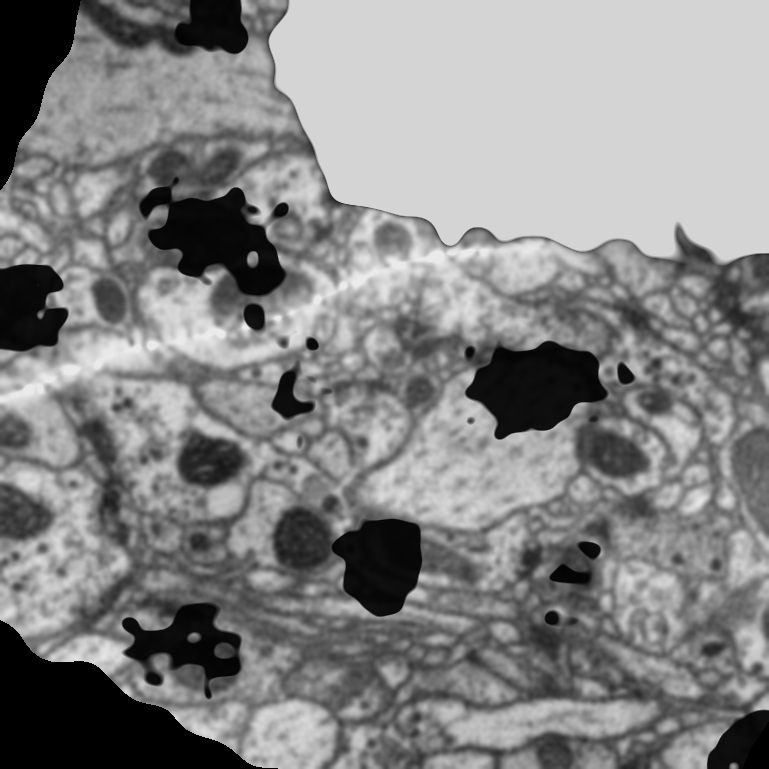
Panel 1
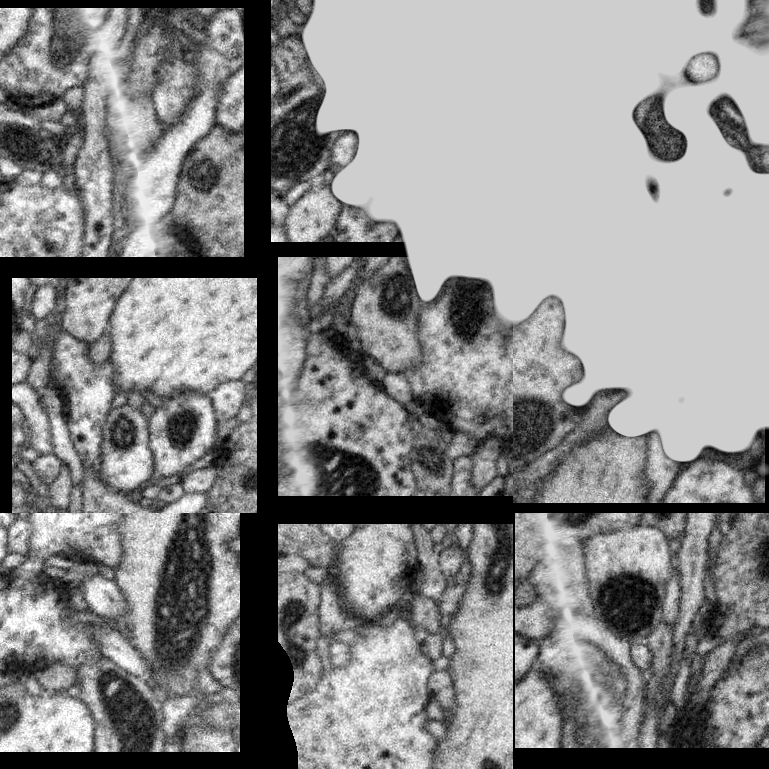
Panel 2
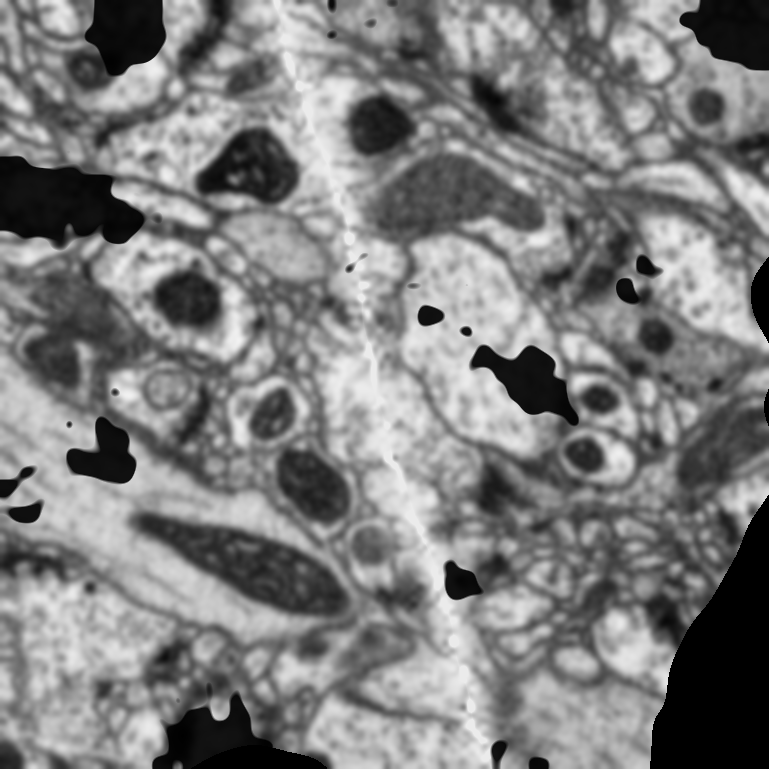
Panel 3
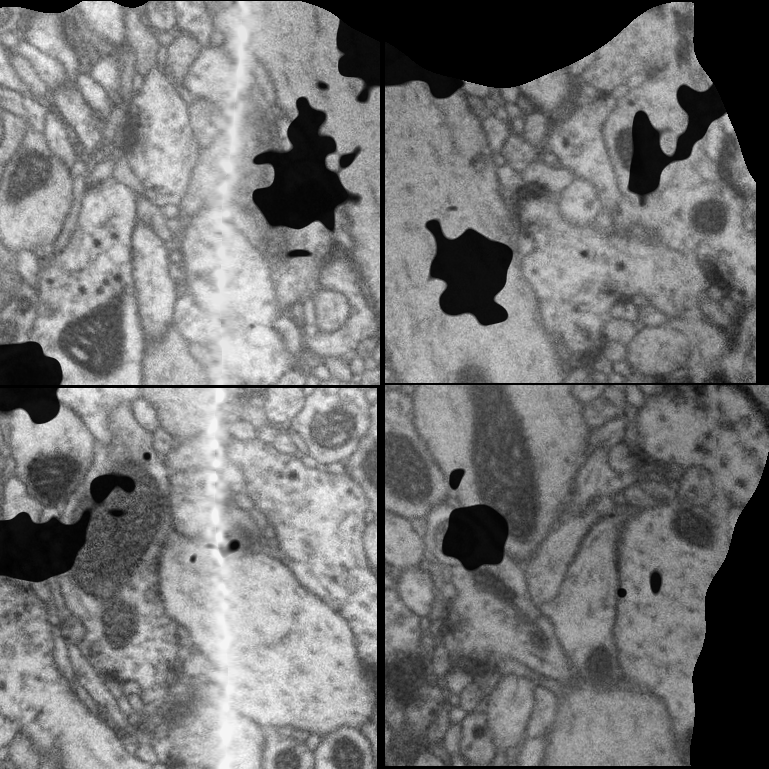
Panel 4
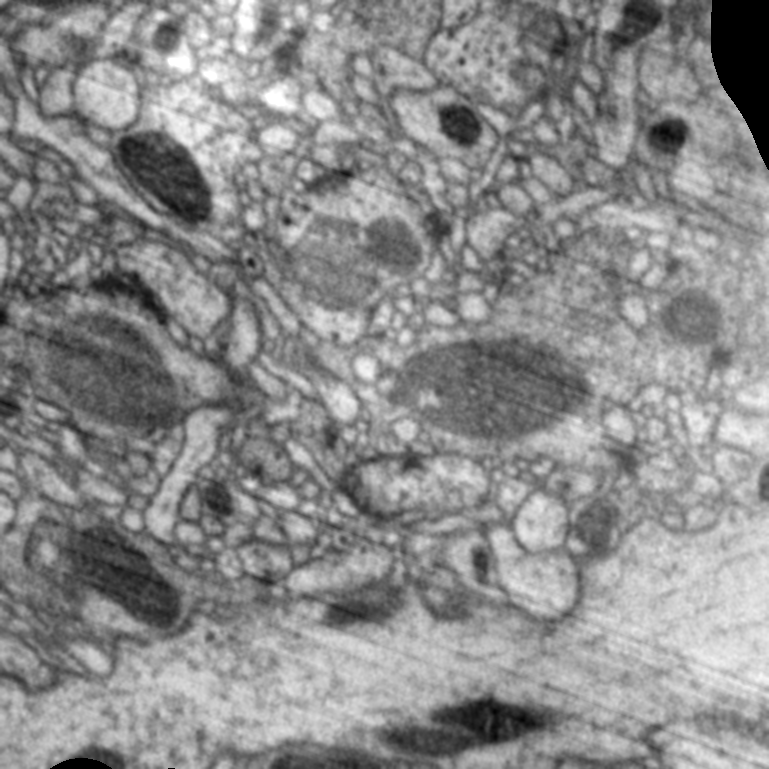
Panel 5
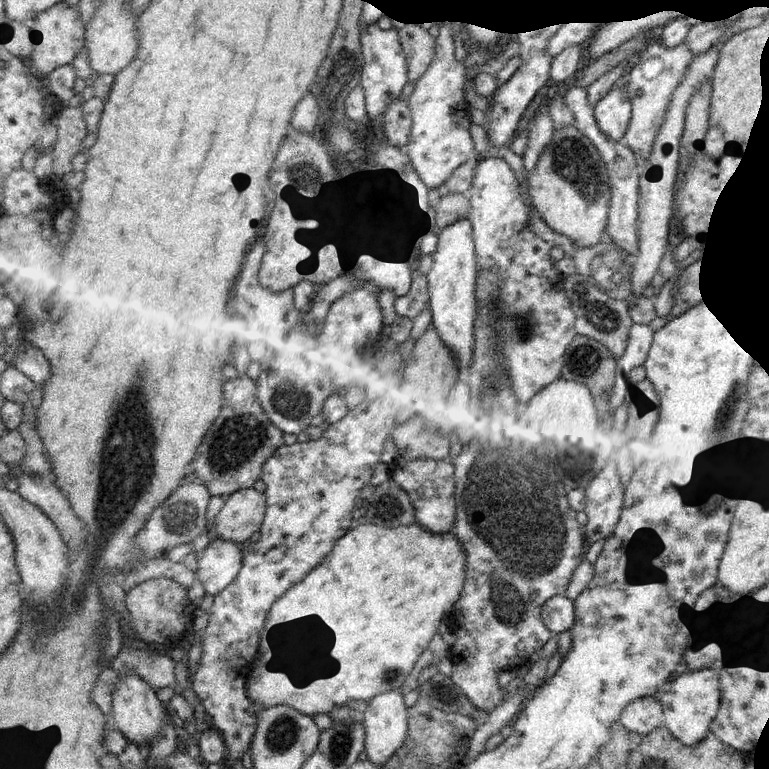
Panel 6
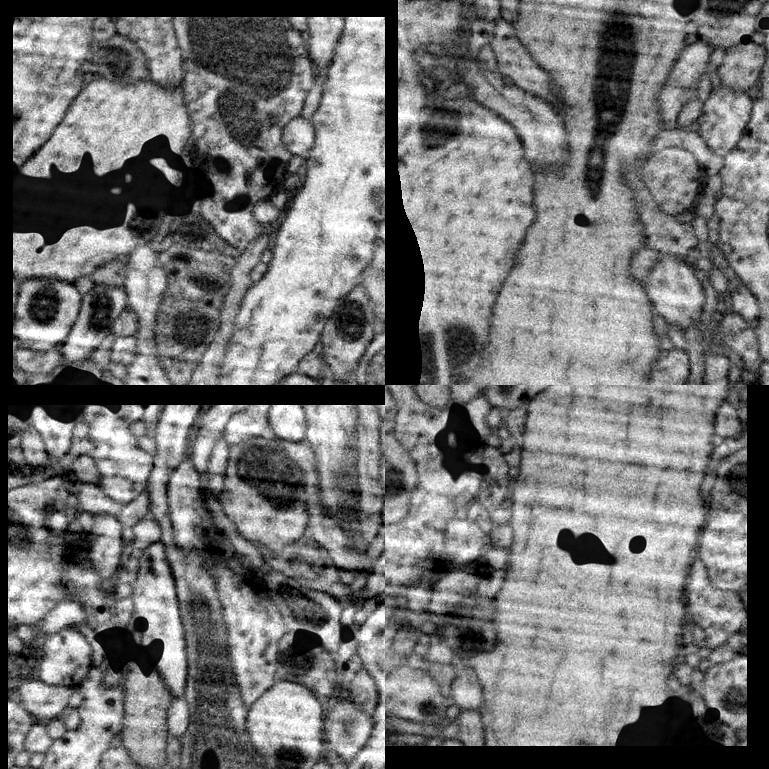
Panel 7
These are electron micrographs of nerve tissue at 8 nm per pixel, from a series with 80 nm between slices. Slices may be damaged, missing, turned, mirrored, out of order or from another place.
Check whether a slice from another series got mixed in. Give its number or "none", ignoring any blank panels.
5

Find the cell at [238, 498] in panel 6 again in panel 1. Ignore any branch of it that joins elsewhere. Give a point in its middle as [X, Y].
[528, 267]

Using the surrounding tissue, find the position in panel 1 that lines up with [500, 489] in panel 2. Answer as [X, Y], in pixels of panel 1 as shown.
[156, 605]

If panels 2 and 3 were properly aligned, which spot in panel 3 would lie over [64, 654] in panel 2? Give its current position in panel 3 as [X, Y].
[269, 690]

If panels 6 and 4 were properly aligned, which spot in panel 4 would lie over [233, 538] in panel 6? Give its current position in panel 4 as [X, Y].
[401, 559]

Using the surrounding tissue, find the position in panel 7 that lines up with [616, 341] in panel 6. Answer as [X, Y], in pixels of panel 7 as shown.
[326, 632]

